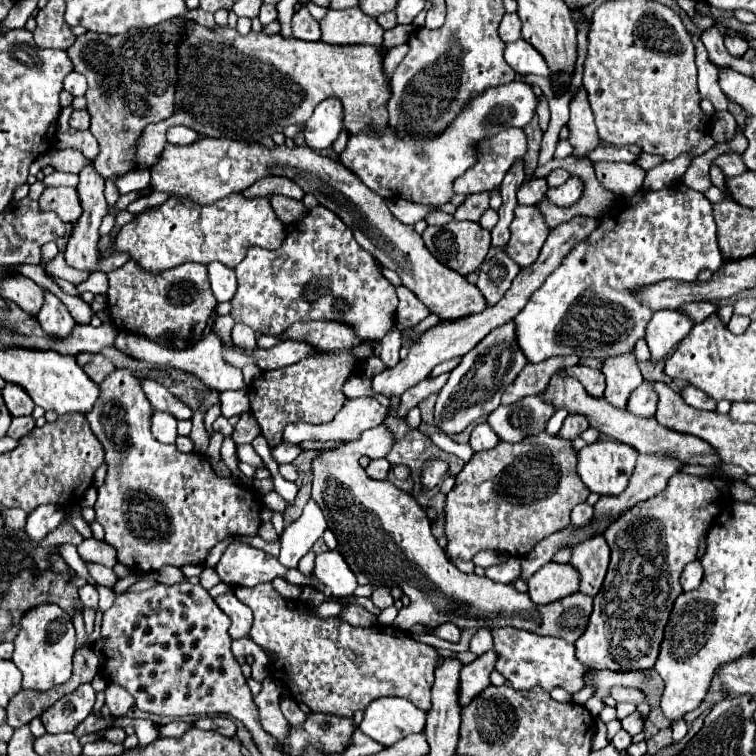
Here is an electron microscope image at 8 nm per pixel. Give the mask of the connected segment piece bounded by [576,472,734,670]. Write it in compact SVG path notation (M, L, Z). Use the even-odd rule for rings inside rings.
M680 472L670 478L664 492L632 506L606 528L604 538L612 550L610 568L600 594L596 594L594 598L594 610L588 628L576 642L576 656L586 668L644 670L654 666L664 636L664 626L668 622L668 614L674 606L674 600L682 594L682 586L678 582L680 572L688 562L696 560L698 544L704 534L708 534L716 516L722 514L734 502L730 490L732 484L722 476L692 476Z

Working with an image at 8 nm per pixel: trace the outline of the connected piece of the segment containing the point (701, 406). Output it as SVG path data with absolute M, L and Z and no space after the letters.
M688 384L684 390L680 390L680 394L688 406L694 406L698 410L714 410L716 408L716 402L712 398L708 398L702 390L696 390L696 386L692 386L692 384Z

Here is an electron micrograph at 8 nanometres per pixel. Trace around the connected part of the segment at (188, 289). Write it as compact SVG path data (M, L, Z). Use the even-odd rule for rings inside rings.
M128 260L118 270L108 272L108 282L108 300L114 300L108 304L108 310L114 326L150 340L160 336L180 336L188 342L188 346L194 346L216 306L216 298L208 286L206 266L196 262L180 264L158 274L148 274L140 270L136 262Z

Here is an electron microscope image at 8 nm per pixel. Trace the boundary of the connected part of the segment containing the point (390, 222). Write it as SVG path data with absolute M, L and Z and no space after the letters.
M198 138L192 144L178 146L166 142L158 162L150 168L150 186L144 190L136 190L124 194L116 202L116 210L126 210L126 206L150 192L164 192L176 198L190 198L200 206L210 206L232 192L244 192L256 180L276 174L286 176L306 192L316 196L316 200L336 212L342 222L352 228L356 242L368 250L384 268L398 272L404 286L410 288L418 300L422 300L434 314L440 314L442 320L456 320L468 314L482 312L486 308L484 294L476 290L462 274L452 268L442 266L424 246L422 236L414 230L414 226L400 222L386 206L386 202L368 190L360 178L352 174L352 170L344 170L338 160L326 158L312 148L288 148L276 146L266 148L260 144L246 144L230 138Z

